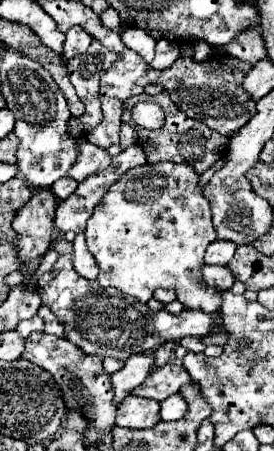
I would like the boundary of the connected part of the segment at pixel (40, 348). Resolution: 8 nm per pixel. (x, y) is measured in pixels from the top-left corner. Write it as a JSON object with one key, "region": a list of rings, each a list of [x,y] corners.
{"region":[[[33,332],[25,340],[25,352],[21,358],[41,366],[45,372],[53,376],[57,382],[65,402],[67,402],[67,412],[77,412],[81,414],[87,422],[89,428],[101,434],[109,434],[115,426],[115,416],[117,416],[117,406],[113,404],[113,386],[109,374],[101,366],[101,358],[97,356],[87,356],[83,350],[73,346],[69,340],[45,334],[45,332]]]}

